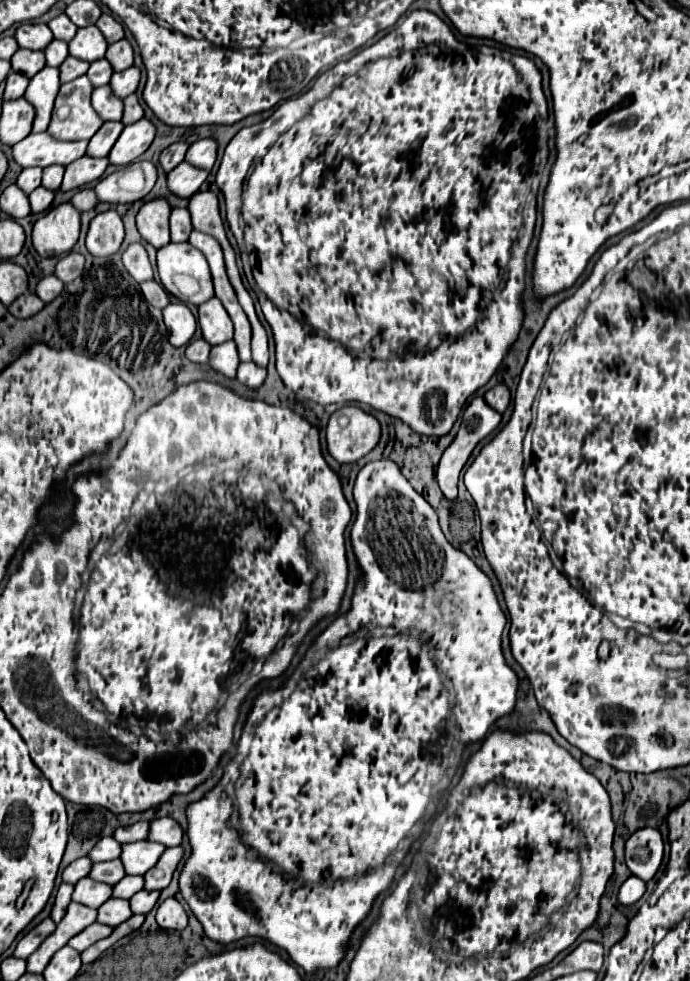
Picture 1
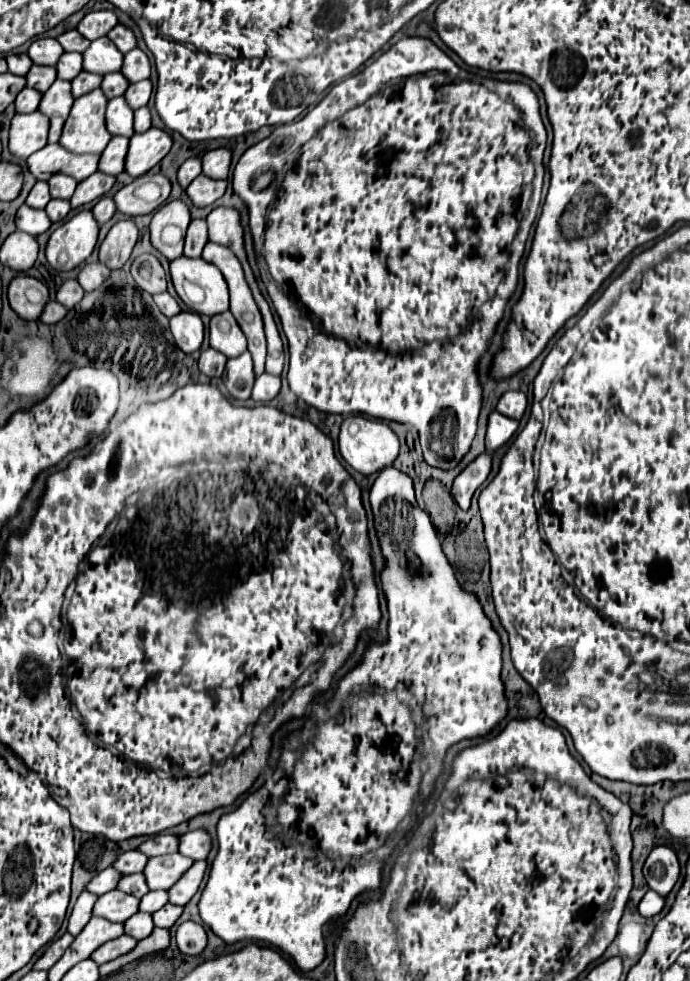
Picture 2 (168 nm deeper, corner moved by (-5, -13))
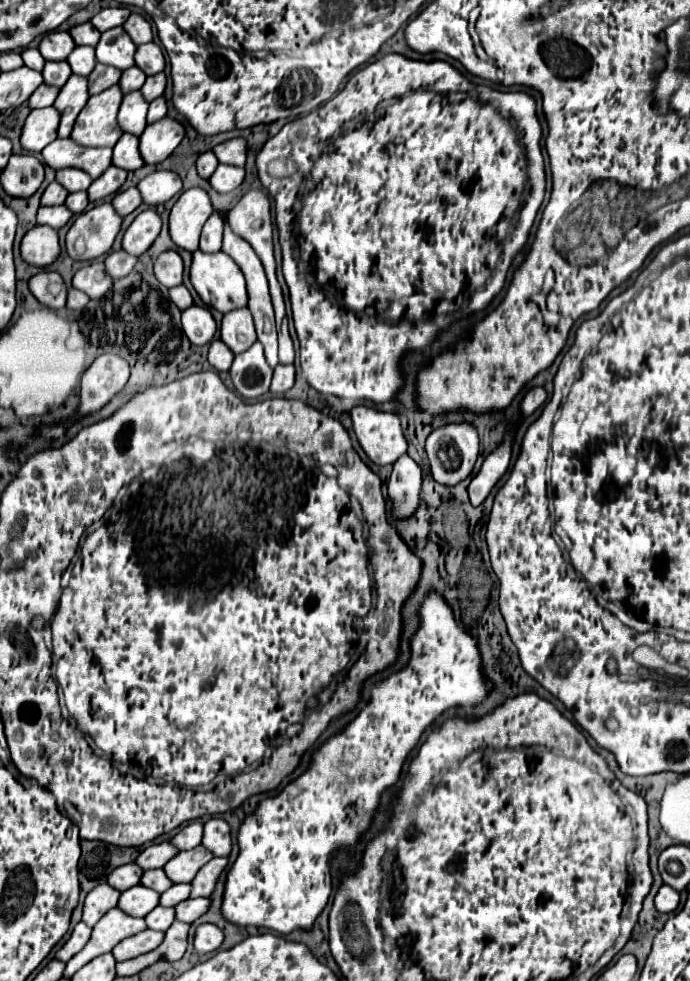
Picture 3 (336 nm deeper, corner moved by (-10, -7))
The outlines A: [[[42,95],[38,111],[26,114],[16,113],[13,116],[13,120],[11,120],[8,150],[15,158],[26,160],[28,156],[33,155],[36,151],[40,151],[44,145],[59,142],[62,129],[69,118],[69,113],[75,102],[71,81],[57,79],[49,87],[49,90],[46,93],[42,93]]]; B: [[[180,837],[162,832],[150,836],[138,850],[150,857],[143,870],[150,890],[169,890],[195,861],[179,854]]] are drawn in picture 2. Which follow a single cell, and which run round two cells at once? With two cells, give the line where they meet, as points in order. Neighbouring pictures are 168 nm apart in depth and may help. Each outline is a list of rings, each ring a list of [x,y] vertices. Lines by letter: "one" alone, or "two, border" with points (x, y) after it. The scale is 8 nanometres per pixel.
A: two, border (38, 111), (42, 112), (49, 119), (48, 143)
B: two, border (177, 852), (152, 856), (150, 858)

